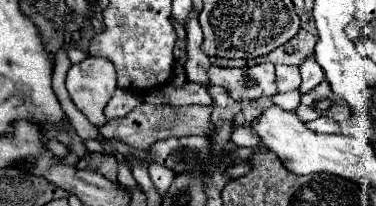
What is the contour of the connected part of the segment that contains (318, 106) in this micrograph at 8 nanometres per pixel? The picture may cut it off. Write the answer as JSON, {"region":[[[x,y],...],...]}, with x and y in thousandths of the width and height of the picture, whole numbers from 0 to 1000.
{"region":[[[867,388],[856,408],[846,408],[835,437],[824,437],[819,456],[803,456],[803,485],[798,485],[798,515],[787,524],[787,553],[803,592],[824,592],[824,583],[840,583],[851,563],[872,563],[872,573],[888,573],[899,592],[931,583],[926,515],[894,456],[883,456]]]}

